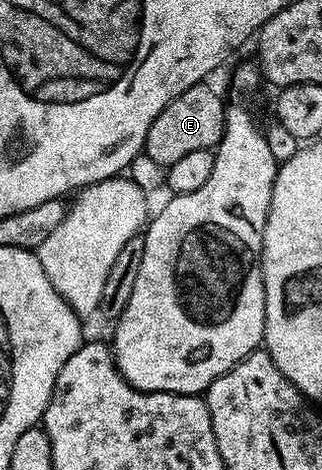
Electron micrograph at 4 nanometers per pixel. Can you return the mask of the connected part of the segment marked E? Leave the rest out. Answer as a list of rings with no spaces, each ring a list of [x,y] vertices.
[[[203,81],[199,82],[197,86],[186,88],[186,92],[182,92],[182,96],[178,96],[173,102],[166,104],[166,108],[162,108],[162,112],[158,112],[158,116],[150,124],[150,132],[146,132],[143,148],[146,158],[148,154],[150,161],[157,162],[161,168],[167,168],[173,166],[176,161],[182,160],[182,156],[187,156],[190,152],[212,150],[220,143],[224,135],[226,102],[225,99],[220,99],[220,94],[214,87],[208,85],[207,81]]]

